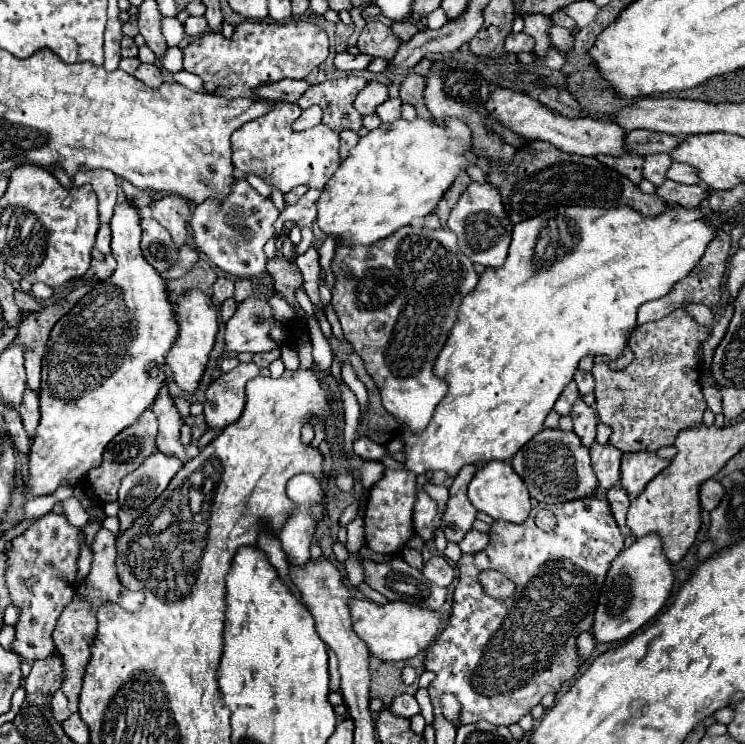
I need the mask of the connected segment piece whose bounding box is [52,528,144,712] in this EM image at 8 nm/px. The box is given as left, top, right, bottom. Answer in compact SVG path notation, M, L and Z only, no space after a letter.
M100 528L98 534L92 540L92 552L94 552L94 562L92 562L92 570L86 578L86 582L78 588L78 596L74 596L74 600L64 608L56 630L52 634L56 650L62 654L64 658L64 684L62 684L62 692L70 702L70 710L76 712L76 704L78 704L78 696L80 696L80 688L82 688L82 676L86 670L86 664L90 660L90 646L94 642L94 632L96 632L96 610L104 600L116 602L126 610L138 610L144 602L144 594L142 592L130 592L126 590L120 582L118 582L118 574L116 574L116 536L112 532L108 532L106 528Z

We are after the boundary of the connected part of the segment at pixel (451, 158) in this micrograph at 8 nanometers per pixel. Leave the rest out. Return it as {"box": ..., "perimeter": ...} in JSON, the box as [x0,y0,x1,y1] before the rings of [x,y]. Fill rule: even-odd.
{"box":[318,118,478,246],"perimeter":[[[400,118],[394,124],[380,124],[376,130],[368,132],[358,140],[350,150],[348,158],[340,164],[334,178],[324,186],[318,200],[318,228],[332,236],[336,242],[346,246],[356,244],[374,244],[388,238],[398,228],[408,226],[416,218],[430,214],[444,192],[454,184],[456,176],[464,172],[470,164],[478,164],[478,156],[472,152],[472,134],[458,118],[446,118],[444,124],[436,120],[404,120]]]}

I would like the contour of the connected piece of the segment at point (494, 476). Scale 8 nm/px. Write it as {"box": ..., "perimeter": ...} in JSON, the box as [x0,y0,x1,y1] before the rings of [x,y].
{"box":[468,460,530,524],"perimeter":[[[492,460],[484,468],[480,468],[468,486],[468,500],[478,512],[484,512],[492,516],[494,520],[506,520],[512,524],[520,524],[530,514],[530,494],[526,490],[526,484],[522,482],[522,478],[518,478],[518,474],[514,474],[508,462]]]}

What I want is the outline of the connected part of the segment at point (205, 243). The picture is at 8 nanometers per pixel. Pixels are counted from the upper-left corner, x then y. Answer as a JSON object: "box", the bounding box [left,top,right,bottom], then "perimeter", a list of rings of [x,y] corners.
{"box":[188,180,278,276],"perimeter":[[[236,180],[230,196],[224,198],[222,204],[214,200],[204,202],[194,208],[194,214],[188,222],[194,248],[204,252],[210,262],[232,276],[258,276],[266,268],[264,244],[274,234],[274,220],[278,218],[278,210],[272,200],[262,198],[246,180]]]}

